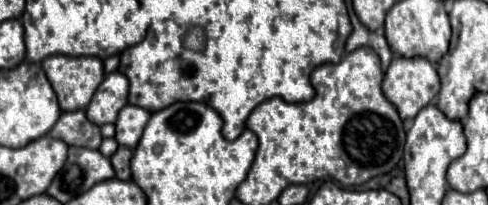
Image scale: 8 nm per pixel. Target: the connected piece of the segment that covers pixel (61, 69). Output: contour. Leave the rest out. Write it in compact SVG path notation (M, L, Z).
M51 55L43 61L43 71L59 97L61 111L85 109L105 77L103 61L97 57Z

